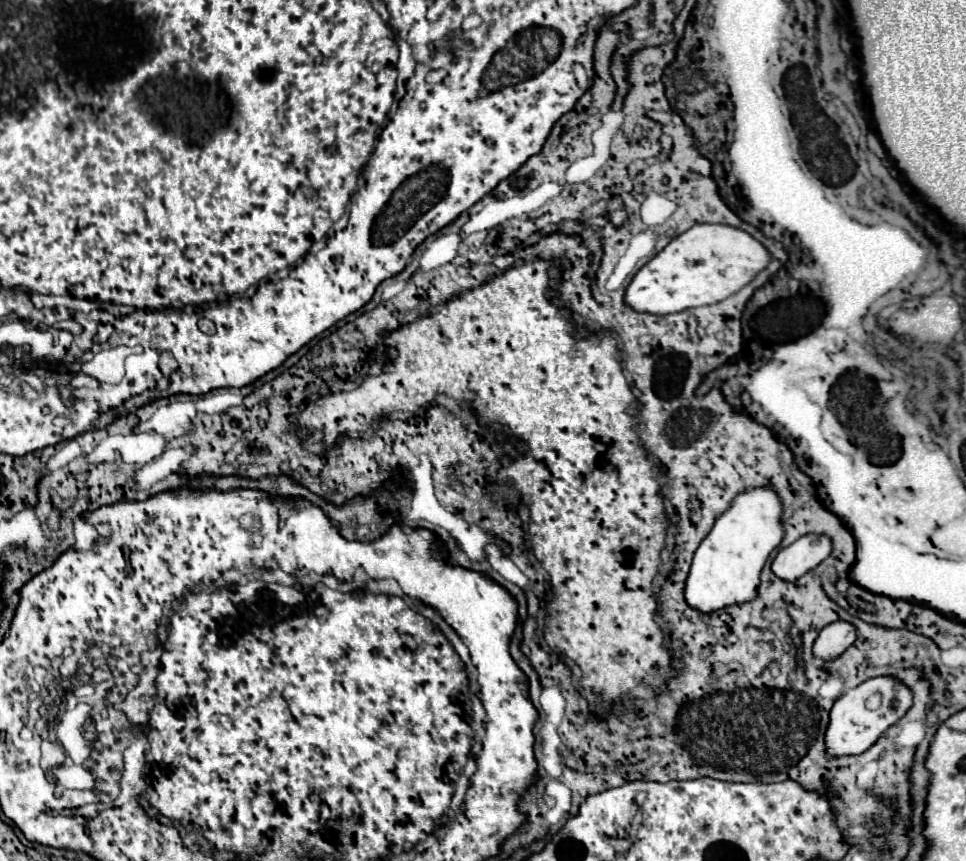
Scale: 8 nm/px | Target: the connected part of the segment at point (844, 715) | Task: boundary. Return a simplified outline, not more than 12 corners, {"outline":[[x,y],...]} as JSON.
{"outline":[[894,677],[846,691],[830,709],[830,759],[860,755],[896,725],[912,693]]}

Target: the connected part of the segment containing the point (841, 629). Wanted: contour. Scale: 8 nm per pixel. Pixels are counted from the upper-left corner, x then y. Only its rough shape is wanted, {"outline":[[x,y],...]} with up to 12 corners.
{"outline":[[836,621],[812,645],[818,661],[840,657],[856,641],[854,625]]}

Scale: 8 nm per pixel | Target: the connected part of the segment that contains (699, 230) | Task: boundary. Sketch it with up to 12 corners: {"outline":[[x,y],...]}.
{"outline":[[730,225],[672,239],[626,287],[638,313],[714,305],[770,253]]}

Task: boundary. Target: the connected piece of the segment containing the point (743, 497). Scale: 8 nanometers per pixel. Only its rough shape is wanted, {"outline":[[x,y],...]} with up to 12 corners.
{"outline":[[770,487],[740,493],[696,549],[700,613],[756,599],[784,535]]}

